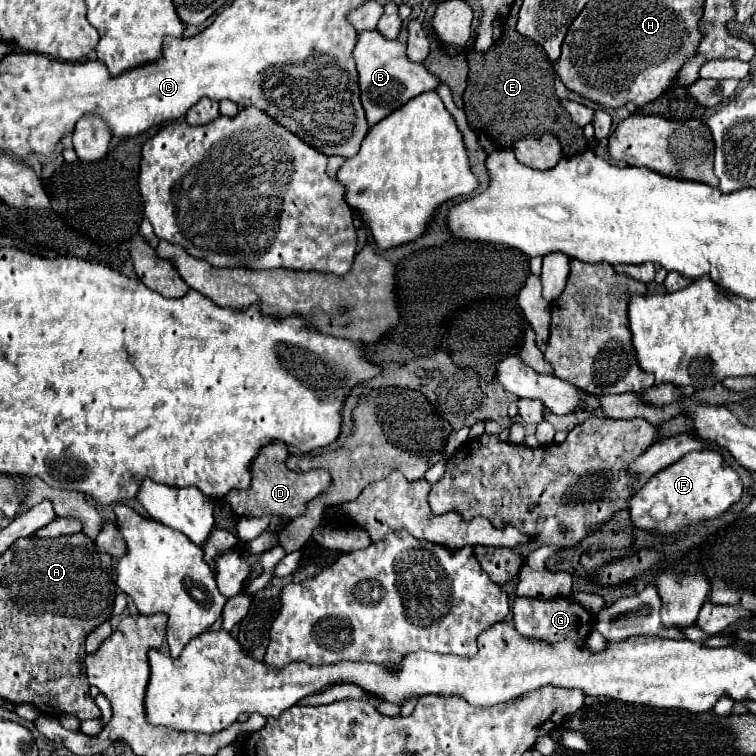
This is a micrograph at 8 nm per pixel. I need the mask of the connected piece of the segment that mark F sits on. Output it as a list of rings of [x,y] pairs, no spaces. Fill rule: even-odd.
[[[704,449],[692,451],[684,459],[676,461],[674,465],[658,471],[642,489],[634,493],[630,499],[630,521],[636,529],[672,535],[696,521],[716,519],[720,517],[732,503],[736,503],[742,495],[742,481],[738,473],[724,461],[718,449]],[[654,503],[666,503],[670,507],[670,515],[666,521],[656,521],[648,515]]]

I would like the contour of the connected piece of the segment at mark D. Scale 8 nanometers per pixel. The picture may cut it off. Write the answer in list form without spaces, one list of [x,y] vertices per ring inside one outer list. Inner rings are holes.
[[[276,441],[266,445],[260,455],[252,463],[252,485],[250,489],[234,489],[230,491],[224,501],[228,501],[234,513],[242,517],[262,517],[262,515],[282,515],[288,519],[296,519],[306,511],[306,503],[330,487],[330,475],[324,469],[308,471],[308,473],[294,473],[286,467],[286,459],[290,451],[284,443]]]

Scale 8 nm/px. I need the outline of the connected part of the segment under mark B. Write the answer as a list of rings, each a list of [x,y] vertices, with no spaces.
[[[364,31],[358,35],[354,59],[358,63],[362,105],[364,105],[366,117],[368,117],[368,125],[376,125],[380,119],[384,119],[392,111],[400,109],[404,103],[408,103],[416,95],[438,89],[438,85],[440,85],[440,79],[436,75],[432,75],[422,63],[408,61],[406,43],[402,43],[398,39],[386,41],[386,37],[382,37],[382,33],[378,33],[378,31]]]

